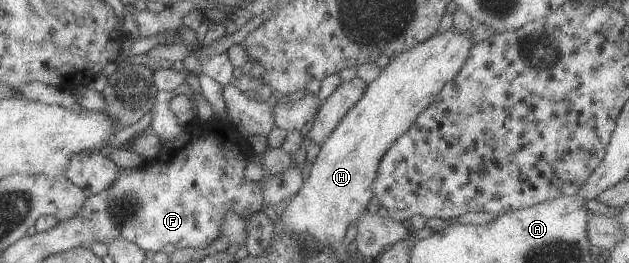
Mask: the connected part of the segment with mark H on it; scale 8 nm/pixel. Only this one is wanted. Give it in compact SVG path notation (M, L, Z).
M455 27L447 29L445 32L435 33L431 36L430 39L423 41L413 48L406 50L405 52L399 53L391 62L380 72L379 78L376 78L373 82L370 82L367 85L367 88L364 90L363 96L355 103L355 106L352 106L347 114L340 120L340 123L337 125L337 128L328 136L327 140L321 144L321 150L317 155L317 158L314 160L311 168L311 173L309 178L304 182L304 185L300 188L300 191L293 196L292 201L288 204L285 212L282 215L279 223L283 225L283 228L287 229L290 233L295 233L296 236L299 234L309 234L313 235L318 241L321 241L326 245L340 244L347 234L347 228L351 223L356 223L358 216L370 206L369 200L374 196L374 180L379 168L379 163L383 158L383 155L388 151L390 146L397 140L404 132L407 132L408 128L411 128L411 125L414 123L414 120L430 105L430 102L443 90L446 82L453 80L459 74L459 71L463 68L465 62L470 55L470 48L473 44L473 29L468 29L464 31L458 31Z

